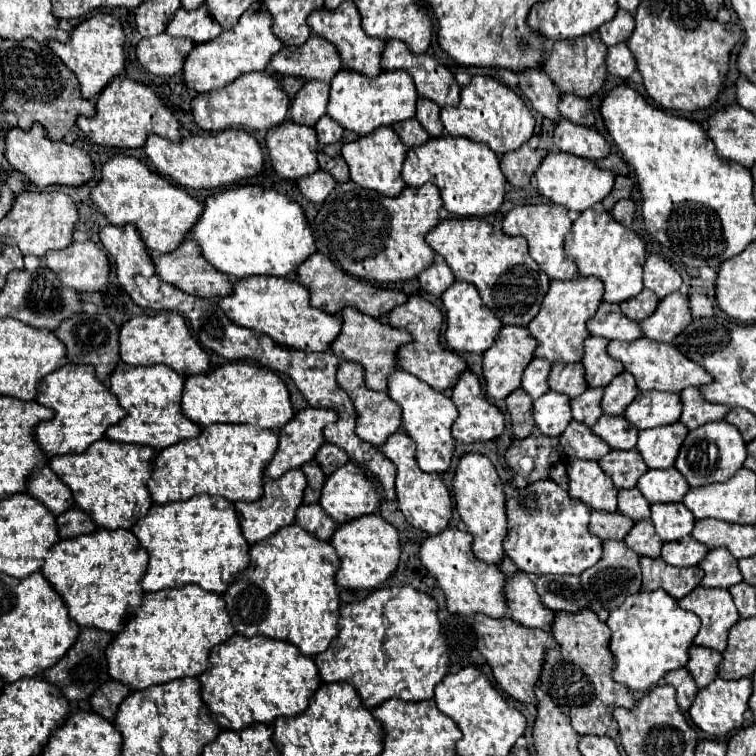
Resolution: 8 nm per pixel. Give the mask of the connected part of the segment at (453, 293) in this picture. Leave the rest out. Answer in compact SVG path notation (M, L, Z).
M455 281L443 295L441 301L445 305L445 343L453 351L461 353L483 353L489 349L501 329L501 321L483 305L479 291L473 283Z

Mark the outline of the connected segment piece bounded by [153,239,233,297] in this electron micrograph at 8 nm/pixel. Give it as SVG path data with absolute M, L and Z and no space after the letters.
M185 239L175 251L159 255L159 265L157 265L157 259L153 257L153 267L155 267L155 275L159 275L161 281L171 283L171 285L179 287L181 291L191 293L195 297L219 297L219 295L223 297L223 295L229 295L231 287L233 287L229 283L229 277L225 277L223 273L217 273L217 269L213 269L213 265L203 261L201 251L193 239Z

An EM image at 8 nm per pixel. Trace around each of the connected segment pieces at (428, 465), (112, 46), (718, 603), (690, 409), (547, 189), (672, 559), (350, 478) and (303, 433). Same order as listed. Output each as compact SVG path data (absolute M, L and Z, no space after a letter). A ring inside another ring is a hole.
M397 369L389 375L387 381L387 393L389 397L401 407L401 427L405 433L415 441L415 461L425 473L443 473L449 469L451 455L453 455L453 437L451 437L451 423L457 417L457 409L453 401L441 393L431 389L427 383L421 383L415 375Z
M95 13L89 19L81 21L69 33L69 41L67 43L51 41L49 47L77 75L77 81L79 81L79 87L81 87L81 95L85 95L85 99L93 99L93 97L97 97L101 93L101 89L113 77L123 73L123 63L125 63L123 43L125 43L125 35L123 35L121 23L113 15Z
M695 587L689 595L679 599L681 609L695 613L701 619L701 629L693 643L721 651L727 647L727 633L739 621L739 611L727 589Z
M697 387L683 389L679 393L679 397L681 397L681 405L683 405L679 421L687 429L697 429L697 425L705 425L709 421L719 421L729 411L729 407L725 407L725 405L713 405L713 403L705 401Z
M547 153L539 165L539 169L535 171L533 179L537 183L537 189L543 197L547 197L551 203L555 205L563 205L567 209L573 211L585 211L589 209L593 203L601 201L613 187L613 173L599 169L593 161L577 157L573 153Z
M683 537L679 541L663 543L661 559L673 567L693 567L707 555L707 547L695 541L693 537Z
M351 461L325 479L319 497L319 505L337 523L375 513L381 501L383 495L377 493L365 471Z
M307 407L307 409L297 411L295 417L277 431L277 435L279 435L279 447L277 447L275 457L271 459L271 463L265 467L265 477L277 479L283 473L287 473L289 469L297 469L303 463L311 461L313 455L317 453L317 449L321 447L321 443L325 441L323 439L323 427L327 423L331 423L331 421L337 421L337 413L331 411L331 409L313 409L313 407Z

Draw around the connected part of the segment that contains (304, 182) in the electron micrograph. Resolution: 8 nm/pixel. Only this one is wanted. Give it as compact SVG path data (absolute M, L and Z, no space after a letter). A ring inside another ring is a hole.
M317 171L313 175L301 177L297 179L297 187L299 191L313 203L321 203L325 201L325 197L331 193L331 189L335 187L335 179L325 173L325 171Z

